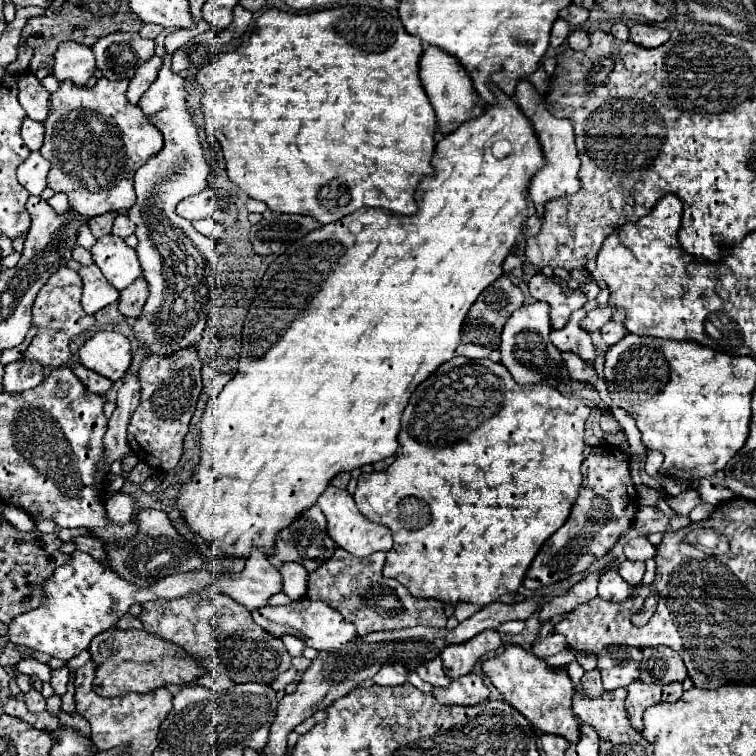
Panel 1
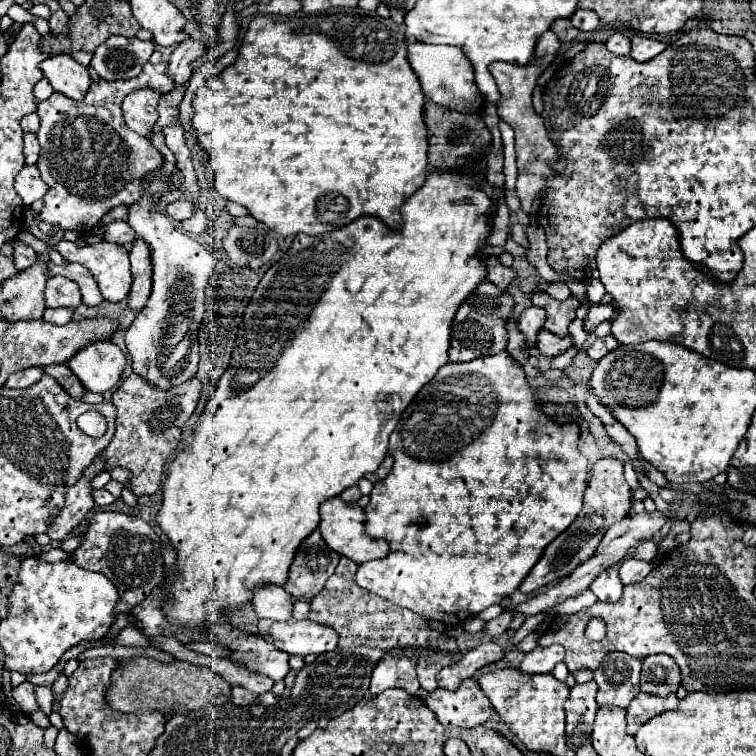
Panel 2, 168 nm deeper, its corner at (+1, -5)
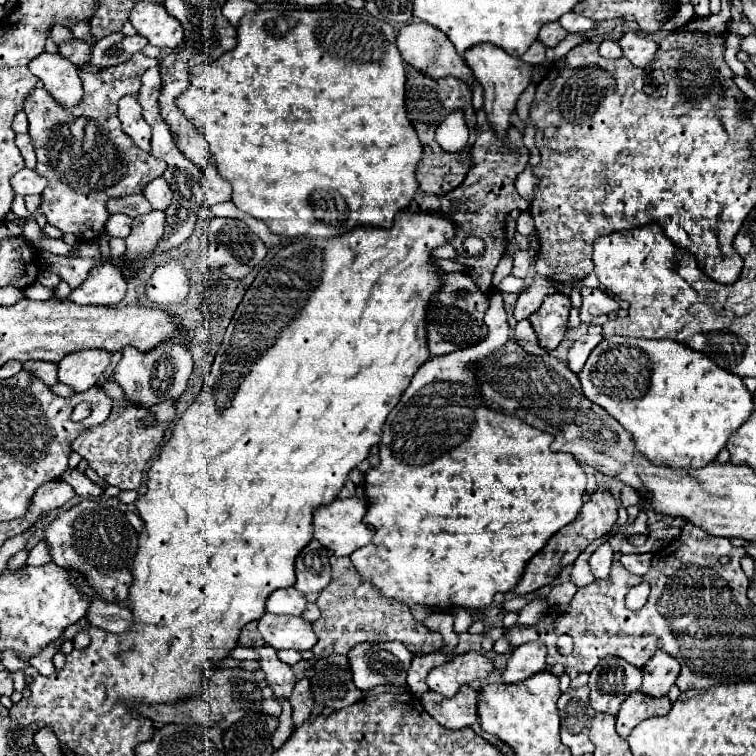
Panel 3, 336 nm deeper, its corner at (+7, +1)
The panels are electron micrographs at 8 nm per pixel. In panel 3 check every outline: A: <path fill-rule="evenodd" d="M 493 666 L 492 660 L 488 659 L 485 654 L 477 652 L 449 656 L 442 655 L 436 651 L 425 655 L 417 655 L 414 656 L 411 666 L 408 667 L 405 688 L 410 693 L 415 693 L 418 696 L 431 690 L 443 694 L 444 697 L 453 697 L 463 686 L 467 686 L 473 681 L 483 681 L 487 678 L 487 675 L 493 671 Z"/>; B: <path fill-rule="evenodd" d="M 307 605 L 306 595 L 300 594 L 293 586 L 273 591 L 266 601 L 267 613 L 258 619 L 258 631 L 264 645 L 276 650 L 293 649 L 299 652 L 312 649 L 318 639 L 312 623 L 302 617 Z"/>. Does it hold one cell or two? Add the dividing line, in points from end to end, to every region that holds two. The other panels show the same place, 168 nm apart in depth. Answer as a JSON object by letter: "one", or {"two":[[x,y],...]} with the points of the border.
{"A":{"two":[[451,658],[443,664],[435,666],[426,675],[425,681],[428,689]]},"B":{"two":[[267,612],[284,614],[301,616]]}}

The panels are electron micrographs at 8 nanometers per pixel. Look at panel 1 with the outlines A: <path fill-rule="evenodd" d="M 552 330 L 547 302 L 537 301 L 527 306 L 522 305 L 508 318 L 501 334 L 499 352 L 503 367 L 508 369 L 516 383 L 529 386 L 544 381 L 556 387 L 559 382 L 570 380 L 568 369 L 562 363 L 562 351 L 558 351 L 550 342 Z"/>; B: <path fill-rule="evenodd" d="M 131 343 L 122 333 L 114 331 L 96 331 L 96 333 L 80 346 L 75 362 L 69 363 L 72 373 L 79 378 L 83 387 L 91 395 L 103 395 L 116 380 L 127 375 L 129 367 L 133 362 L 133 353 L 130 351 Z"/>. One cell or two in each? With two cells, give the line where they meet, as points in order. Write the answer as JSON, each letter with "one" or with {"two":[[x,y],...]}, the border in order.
{"A":"one","B":{"two":[[78,361],[90,370],[104,375],[113,382]]}}

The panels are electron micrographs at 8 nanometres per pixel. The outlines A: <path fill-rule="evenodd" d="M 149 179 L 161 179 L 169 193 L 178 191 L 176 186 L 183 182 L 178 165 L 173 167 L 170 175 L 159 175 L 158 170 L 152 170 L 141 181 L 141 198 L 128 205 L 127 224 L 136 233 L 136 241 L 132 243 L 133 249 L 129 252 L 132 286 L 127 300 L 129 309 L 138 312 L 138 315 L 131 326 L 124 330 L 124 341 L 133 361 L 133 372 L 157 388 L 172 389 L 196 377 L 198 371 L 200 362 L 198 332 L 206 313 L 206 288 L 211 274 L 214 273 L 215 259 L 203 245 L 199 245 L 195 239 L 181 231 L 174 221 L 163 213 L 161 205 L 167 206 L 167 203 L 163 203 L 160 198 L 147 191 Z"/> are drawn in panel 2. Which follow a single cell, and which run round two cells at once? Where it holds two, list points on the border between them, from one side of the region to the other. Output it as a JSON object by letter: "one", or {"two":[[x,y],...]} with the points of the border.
{"A":{"two":[[136,240],[140,238],[147,245],[151,265],[150,292],[144,306],[138,312]]}}

